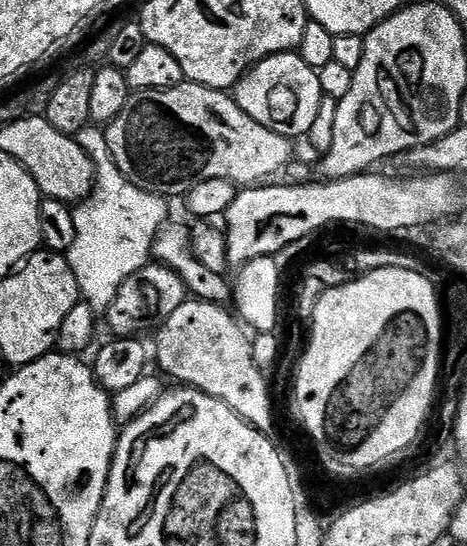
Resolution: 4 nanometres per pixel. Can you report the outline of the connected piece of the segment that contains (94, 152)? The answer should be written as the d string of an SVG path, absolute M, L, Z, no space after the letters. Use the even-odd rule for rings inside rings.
M87 126L80 130L76 137L78 144L84 150L94 167L94 191L73 209L75 237L68 253L72 266L72 274L76 274L76 282L81 299L94 309L95 313L102 314L109 304L116 298L120 286L136 270L143 268L151 259L154 250L154 240L158 233L163 231L166 220L167 201L161 196L154 196L150 192L140 190L129 184L120 174L116 162L112 158L112 150L108 150L105 131L98 126Z

